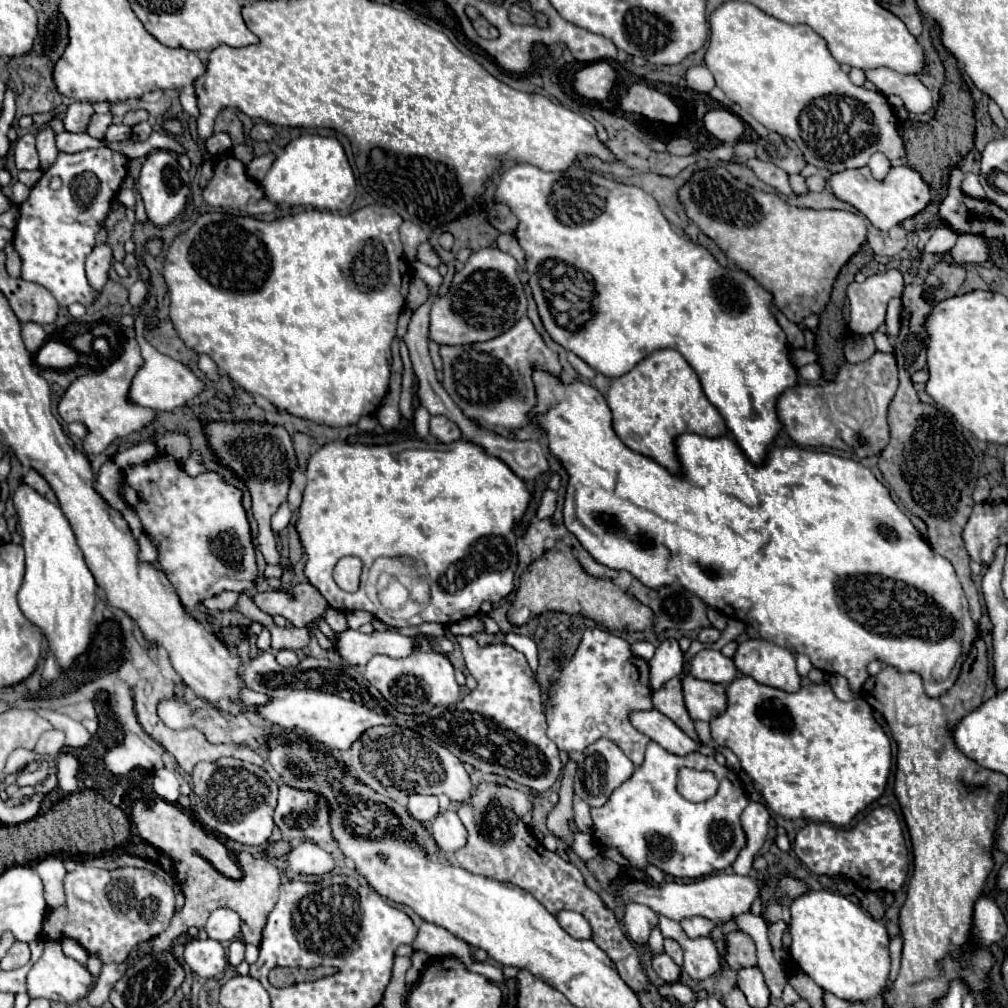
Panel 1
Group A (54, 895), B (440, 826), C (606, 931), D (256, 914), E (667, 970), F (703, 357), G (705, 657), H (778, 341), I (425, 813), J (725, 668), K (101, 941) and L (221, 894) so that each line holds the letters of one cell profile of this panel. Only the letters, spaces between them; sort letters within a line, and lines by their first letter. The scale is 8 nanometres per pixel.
A
B
C
D L
E
F H
G J
I
K

